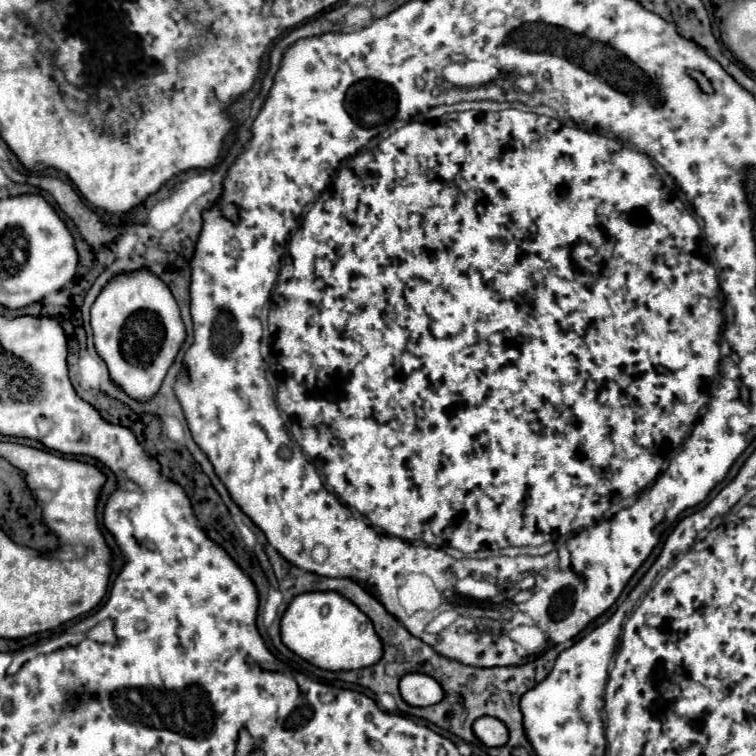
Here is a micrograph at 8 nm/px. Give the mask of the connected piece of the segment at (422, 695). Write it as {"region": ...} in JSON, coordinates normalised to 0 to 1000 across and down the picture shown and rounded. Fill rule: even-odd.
{"region":[[[536,892],[528,902],[528,913],[541,934],[570,934],[586,926],[586,910],[565,892]]]}

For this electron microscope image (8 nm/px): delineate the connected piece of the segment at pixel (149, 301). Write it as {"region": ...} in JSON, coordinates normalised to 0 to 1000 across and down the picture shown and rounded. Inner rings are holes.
{"region":[[[184,357],[173,362],[160,362],[144,370],[144,376],[136,381],[136,386],[128,392],[126,402],[120,405],[120,434],[123,434],[123,450],[128,468],[139,476],[144,487],[144,497],[152,511],[157,511],[171,526],[176,529],[200,529],[226,487],[231,471],[237,468],[242,452],[245,452],[245,431],[237,418],[237,405],[226,389],[226,384],[200,360]]]}

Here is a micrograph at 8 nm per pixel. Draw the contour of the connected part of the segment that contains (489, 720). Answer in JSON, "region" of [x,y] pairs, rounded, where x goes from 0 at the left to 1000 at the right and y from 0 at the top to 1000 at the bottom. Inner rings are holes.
{"region":[[[652,947],[631,950],[626,955],[626,968],[642,987],[665,987],[673,976],[671,960],[663,952],[652,950]]]}

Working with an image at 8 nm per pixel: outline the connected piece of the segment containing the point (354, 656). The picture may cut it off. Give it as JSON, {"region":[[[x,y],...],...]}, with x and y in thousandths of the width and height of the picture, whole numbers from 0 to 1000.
{"region":[[[403,783],[390,788],[372,817],[372,849],[409,878],[438,889],[485,884],[507,868],[504,847],[491,820],[448,783]]]}

